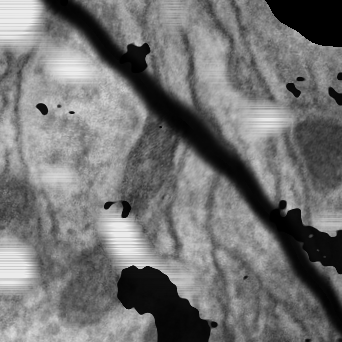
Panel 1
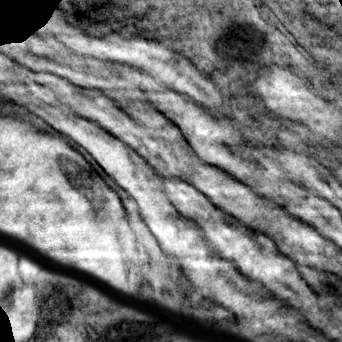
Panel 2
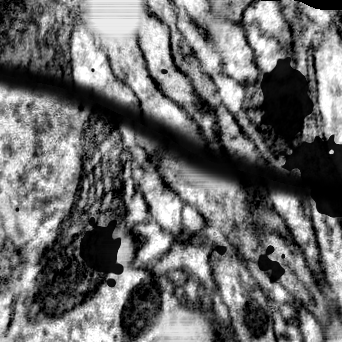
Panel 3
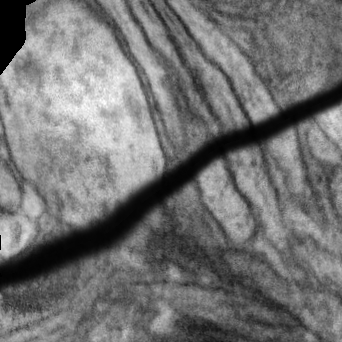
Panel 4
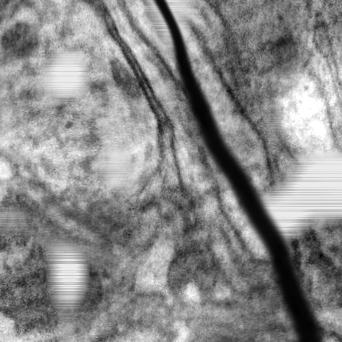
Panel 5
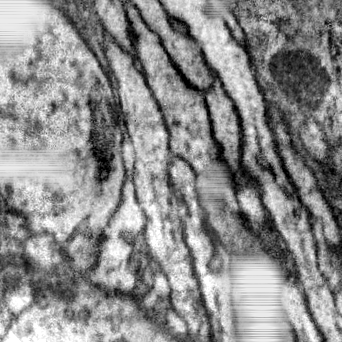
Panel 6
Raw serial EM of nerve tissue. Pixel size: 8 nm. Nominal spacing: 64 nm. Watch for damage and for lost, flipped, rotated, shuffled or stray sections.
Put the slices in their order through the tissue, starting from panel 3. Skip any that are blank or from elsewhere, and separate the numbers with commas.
3, 1, 6, 2, 5, 4

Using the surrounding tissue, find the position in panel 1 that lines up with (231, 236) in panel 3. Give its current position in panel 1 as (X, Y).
(264, 277)

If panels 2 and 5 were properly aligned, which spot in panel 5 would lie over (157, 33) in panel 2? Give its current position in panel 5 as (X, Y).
(223, 6)

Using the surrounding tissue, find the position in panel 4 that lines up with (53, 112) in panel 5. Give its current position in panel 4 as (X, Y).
(73, 140)

